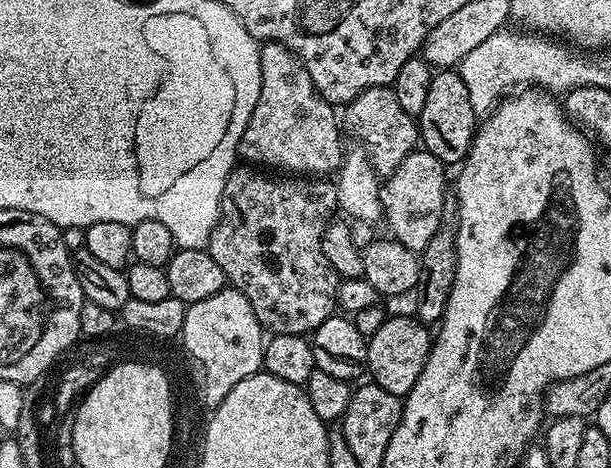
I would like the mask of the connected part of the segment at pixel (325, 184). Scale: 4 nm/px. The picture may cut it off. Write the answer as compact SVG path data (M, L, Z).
M237 165L230 171L223 189L223 197L221 198L221 218L213 226L213 232L209 234L209 246L207 249L211 253L211 257L215 257L215 261L219 261L228 286L234 287L239 293L243 293L243 297L247 297L247 301L251 301L251 309L255 309L255 317L261 322L262 328L266 332L275 335L308 336L338 310L337 285L339 277L335 273L335 269L331 269L331 261L327 261L327 257L323 255L323 241L321 240L325 232L325 226L334 218L333 210L336 212L339 207L337 189L325 177L277 177L281 179L268 179L264 174L268 175L264 170L253 165Z

